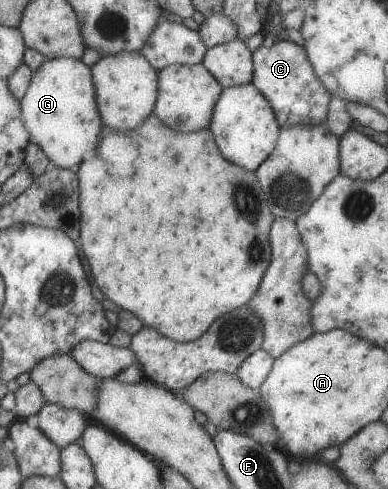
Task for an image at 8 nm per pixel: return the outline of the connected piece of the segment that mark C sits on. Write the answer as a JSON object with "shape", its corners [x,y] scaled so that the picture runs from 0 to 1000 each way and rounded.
{"shape":[[[747,80],[711,86],[701,96],[670,94],[652,104],[652,147],[647,168],[696,209],[724,262],[840,252],[845,211],[858,194],[814,153],[784,94]]]}

